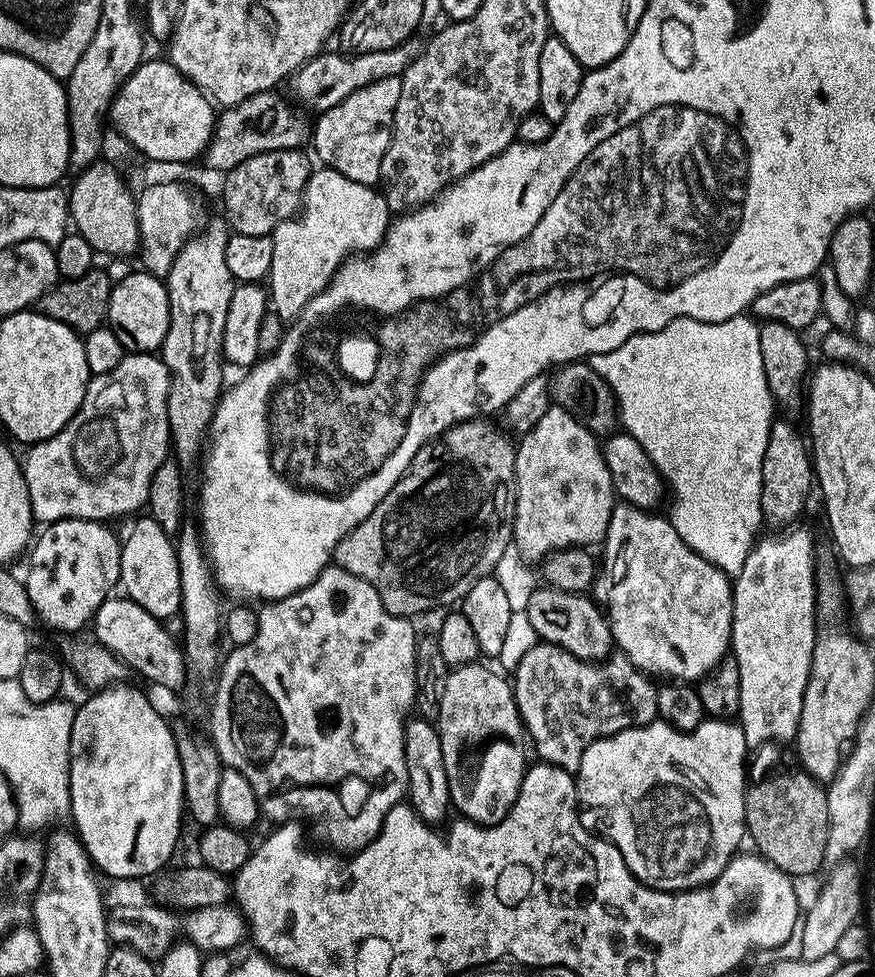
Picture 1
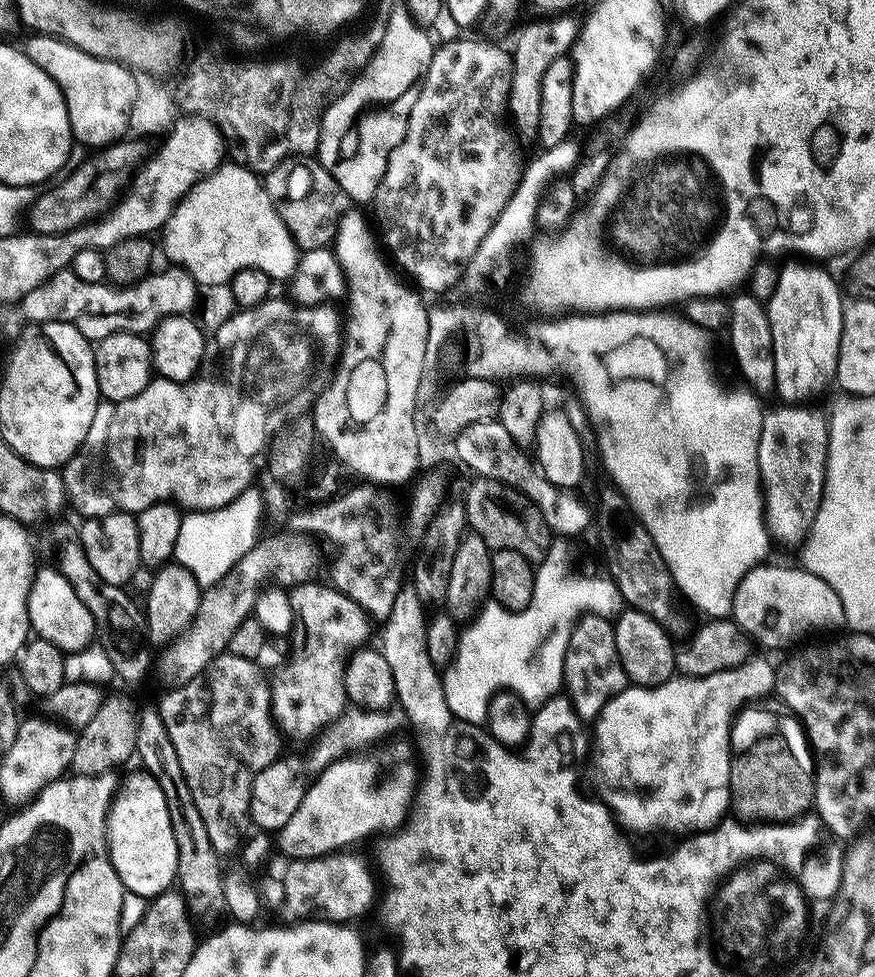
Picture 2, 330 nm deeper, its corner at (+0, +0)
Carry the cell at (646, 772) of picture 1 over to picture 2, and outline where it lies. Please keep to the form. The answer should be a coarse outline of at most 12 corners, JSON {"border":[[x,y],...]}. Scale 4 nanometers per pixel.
{"border":[[749,658],[629,686],[594,721],[621,829],[707,832],[730,729],[776,687]]}

